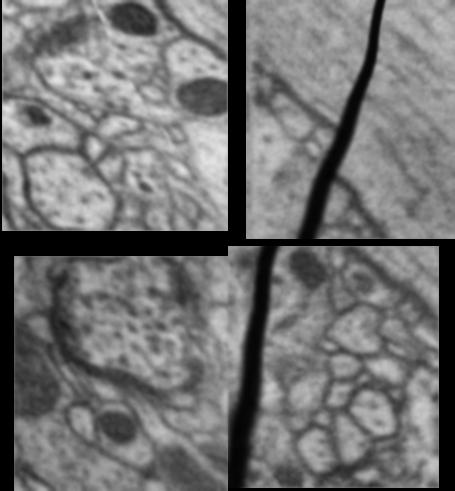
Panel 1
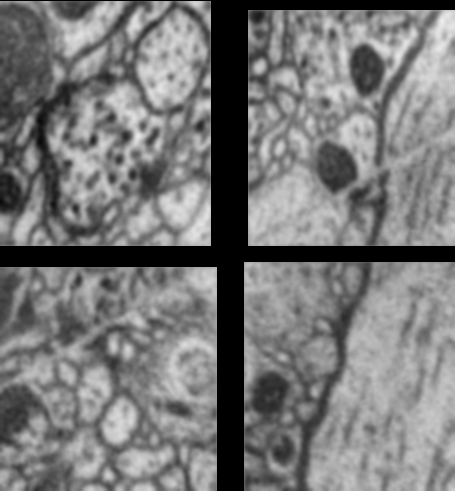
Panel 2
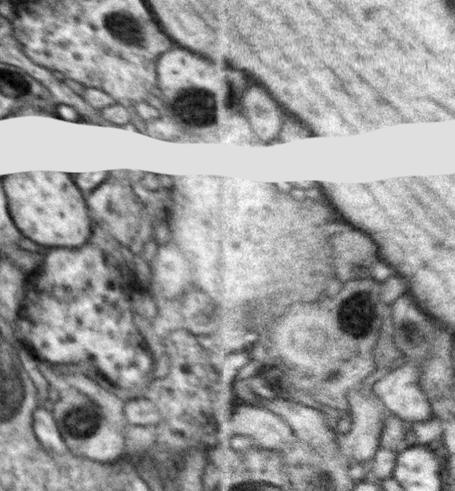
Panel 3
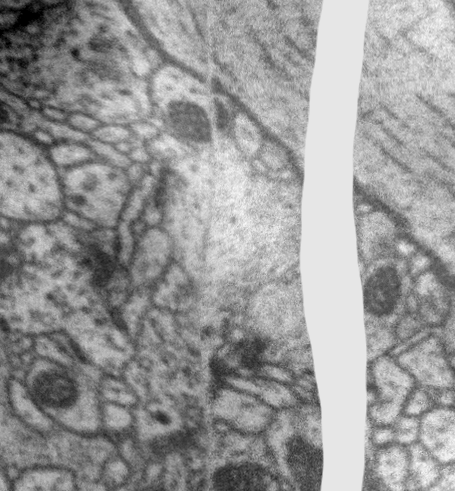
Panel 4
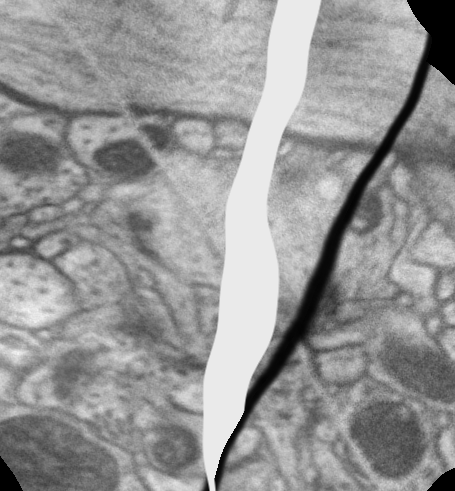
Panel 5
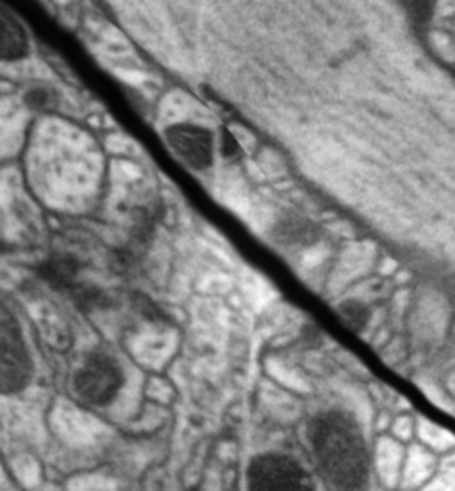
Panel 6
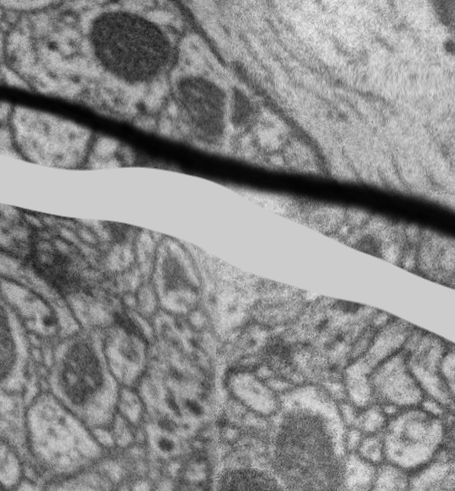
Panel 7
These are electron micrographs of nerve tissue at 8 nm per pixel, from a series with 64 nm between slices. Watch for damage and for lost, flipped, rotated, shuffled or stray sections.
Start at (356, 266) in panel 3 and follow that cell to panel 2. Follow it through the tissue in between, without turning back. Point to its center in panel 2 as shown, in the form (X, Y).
(321, 359)

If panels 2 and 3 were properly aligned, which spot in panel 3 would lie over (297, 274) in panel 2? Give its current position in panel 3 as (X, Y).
(266, 222)

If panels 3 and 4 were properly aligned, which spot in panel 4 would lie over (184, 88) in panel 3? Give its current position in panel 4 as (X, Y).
(179, 105)

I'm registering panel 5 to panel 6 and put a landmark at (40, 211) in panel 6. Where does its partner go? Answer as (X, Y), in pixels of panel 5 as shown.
(27, 332)

